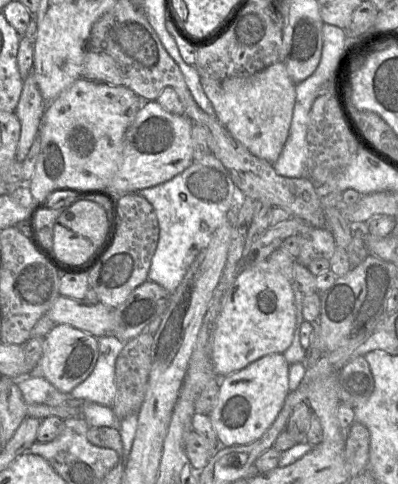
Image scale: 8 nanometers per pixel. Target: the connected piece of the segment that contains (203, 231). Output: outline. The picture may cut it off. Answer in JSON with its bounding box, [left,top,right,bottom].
[139,154,235,293]

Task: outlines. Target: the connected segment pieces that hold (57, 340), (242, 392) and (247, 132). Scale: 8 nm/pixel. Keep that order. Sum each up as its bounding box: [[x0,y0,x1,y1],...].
[[30,324,99,393],[209,353,290,446],[201,62,296,164]]

